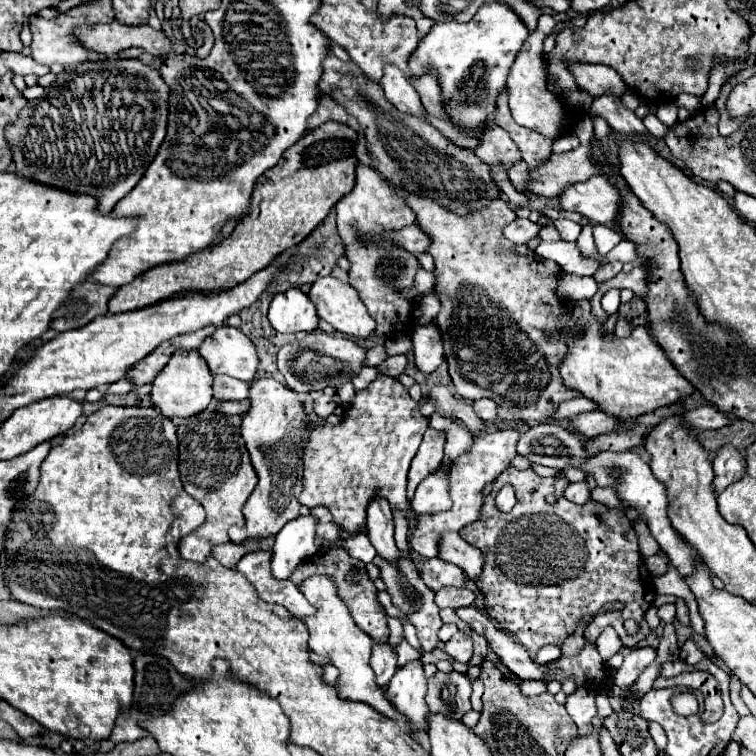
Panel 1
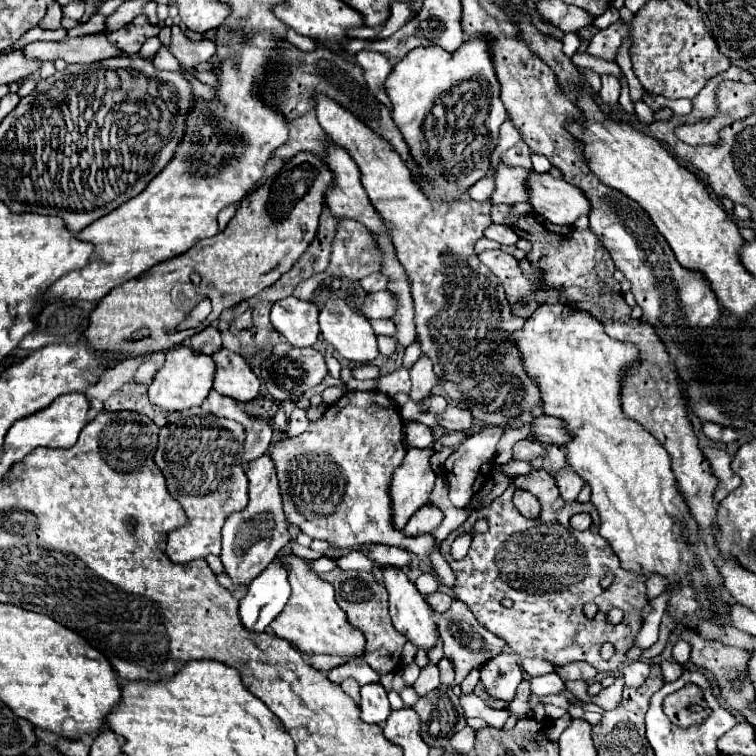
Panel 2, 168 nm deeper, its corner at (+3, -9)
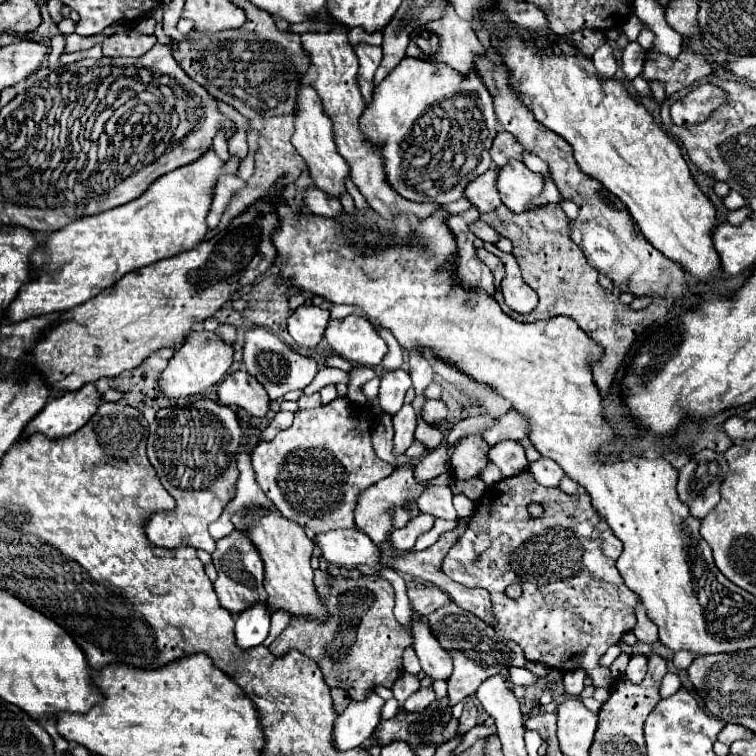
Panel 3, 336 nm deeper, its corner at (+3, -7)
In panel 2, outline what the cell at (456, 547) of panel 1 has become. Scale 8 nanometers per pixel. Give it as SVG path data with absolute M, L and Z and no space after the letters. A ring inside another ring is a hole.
M348 391L334 405L328 407L320 421L310 423L310 427L302 435L270 445L268 451L276 463L280 491L284 495L284 513L288 515L288 521L292 525L298 525L300 531L304 531L312 539L326 539L332 547L344 551L382 543L408 549L420 559L430 557L430 551L438 547L438 541L432 533L408 537L392 523L390 483L394 471L400 467L408 453L402 435L402 415L396 407L398 405L388 395L382 395L378 391Z

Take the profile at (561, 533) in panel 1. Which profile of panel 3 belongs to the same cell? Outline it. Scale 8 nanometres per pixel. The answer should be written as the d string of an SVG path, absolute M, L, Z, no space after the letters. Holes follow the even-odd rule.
M524 471L488 487L486 493L478 499L474 511L476 513L470 517L468 529L448 551L442 571L460 585L482 587L490 593L498 621L494 625L496 633L516 641L528 661L538 661L550 669L560 671L586 669L596 687L596 669L604 669L600 667L600 657L610 645L620 641L622 633L634 629L634 607L640 599L624 585L616 569L622 543L600 519L600 515L596 515L590 503L590 495L582 493L574 499L560 489L542 487L528 471ZM532 503L544 507L540 517L530 517L528 505ZM510 583L522 585L522 595L518 599L506 597L506 587Z

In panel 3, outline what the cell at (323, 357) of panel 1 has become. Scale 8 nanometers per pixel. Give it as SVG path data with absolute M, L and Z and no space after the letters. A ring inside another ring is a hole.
M250 329L246 333L246 343L244 343L244 349L242 349L242 357L244 357L246 371L252 377L256 377L258 383L264 385L264 389L268 391L272 401L280 399L282 395L286 395L288 391L294 391L294 389L302 391L306 385L312 383L314 375L318 373L318 363L314 359L298 355L284 341L274 337L268 329Z

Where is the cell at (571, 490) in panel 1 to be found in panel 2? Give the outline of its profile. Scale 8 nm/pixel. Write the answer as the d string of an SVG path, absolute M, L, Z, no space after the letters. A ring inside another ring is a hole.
M562 469L554 479L556 479L556 483L558 483L558 489L560 489L562 499L564 499L566 503L574 503L576 497L578 497L578 493L580 493L582 487L584 487L584 481L580 479L580 475Z

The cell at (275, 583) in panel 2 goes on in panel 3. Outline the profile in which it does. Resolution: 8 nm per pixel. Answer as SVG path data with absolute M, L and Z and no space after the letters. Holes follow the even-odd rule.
M252 605L248 613L236 615L236 645L240 649L252 649L264 643L270 631L270 611L264 605Z

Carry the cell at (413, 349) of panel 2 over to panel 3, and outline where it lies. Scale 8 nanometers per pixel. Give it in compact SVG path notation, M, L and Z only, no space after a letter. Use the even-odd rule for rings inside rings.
M406 371L384 373L380 381L380 393L378 393L378 401L382 409L388 409L388 413L396 413L404 405L402 401L410 387L412 387L412 381Z

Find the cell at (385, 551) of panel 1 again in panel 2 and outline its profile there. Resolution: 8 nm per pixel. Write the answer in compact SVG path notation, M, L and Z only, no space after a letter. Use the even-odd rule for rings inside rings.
M392 565L384 567L382 569L382 581L384 581L384 587L388 589L388 595L390 595L390 617L392 617L392 623L396 627L396 631L400 631L416 647L428 651L436 643L436 637L438 637L438 633L436 633L436 619L434 619L432 607L424 601L420 591L404 575L402 569L392 567Z

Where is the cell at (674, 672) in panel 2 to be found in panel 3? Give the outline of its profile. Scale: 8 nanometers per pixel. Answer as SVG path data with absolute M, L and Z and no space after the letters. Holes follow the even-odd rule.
M668 673L668 675L662 679L662 685L660 685L660 697L666 699L666 697L674 695L678 689L680 689L680 679L678 679L678 675Z

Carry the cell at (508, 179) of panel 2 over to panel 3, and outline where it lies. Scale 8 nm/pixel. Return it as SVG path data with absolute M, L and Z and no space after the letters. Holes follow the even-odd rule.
M488 169L474 181L468 183L464 189L464 197L478 209L478 211L494 211L502 201L496 193L496 169Z

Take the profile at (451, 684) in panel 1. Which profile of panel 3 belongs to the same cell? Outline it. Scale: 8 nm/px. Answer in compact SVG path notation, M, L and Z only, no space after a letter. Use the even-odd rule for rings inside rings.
M448 699L434 701L424 713L398 713L388 721L380 721L374 735L360 745L362 749L370 749L372 745L390 745L392 741L408 741L410 745L428 745L442 743L442 731L446 723L452 719L452 711L448 709Z

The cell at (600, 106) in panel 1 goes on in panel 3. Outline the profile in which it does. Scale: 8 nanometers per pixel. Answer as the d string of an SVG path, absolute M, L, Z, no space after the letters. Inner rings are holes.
M604 43L596 49L596 53L592 55L592 61L594 61L596 71L602 77L614 77L618 71L618 59L614 55L614 49L608 43Z

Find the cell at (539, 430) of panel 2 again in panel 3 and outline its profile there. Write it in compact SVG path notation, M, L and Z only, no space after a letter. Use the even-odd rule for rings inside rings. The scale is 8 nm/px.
M510 411L494 421L492 427L482 431L482 439L488 445L496 445L498 441L512 439L512 441L522 441L528 437L528 425L524 425L524 417L520 417L516 411Z

